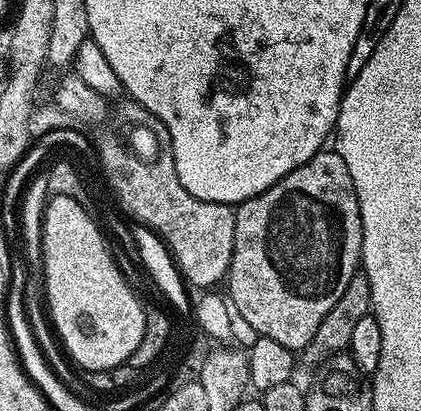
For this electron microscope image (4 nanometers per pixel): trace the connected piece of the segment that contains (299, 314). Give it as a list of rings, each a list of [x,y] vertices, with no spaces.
[[[322,149],[310,161],[270,185],[270,189],[239,204],[235,212],[234,253],[226,276],[226,295],[235,314],[256,331],[252,333],[270,337],[270,341],[286,345],[293,353],[311,348],[310,337],[318,333],[322,317],[338,305],[346,285],[350,285],[350,277],[358,274],[362,263],[362,217],[346,161],[334,149]]]

